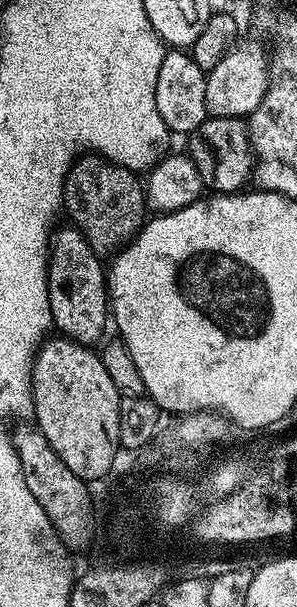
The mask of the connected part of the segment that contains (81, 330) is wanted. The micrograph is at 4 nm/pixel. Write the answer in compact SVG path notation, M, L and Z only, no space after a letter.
M66 224L63 230L53 231L46 264L50 316L63 335L88 347L95 345L106 326L108 330L108 270L98 258L99 251L90 247L77 226Z

